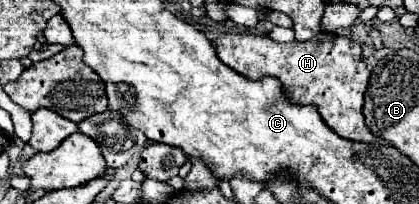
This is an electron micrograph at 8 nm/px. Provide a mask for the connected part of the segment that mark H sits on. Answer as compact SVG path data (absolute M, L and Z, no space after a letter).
M319 32L307 42L275 42L269 34L221 34L213 40L217 56L235 72L257 80L277 76L283 82L285 96L297 104L315 104L321 118L339 136L355 142L387 144L371 136L363 120L363 94L369 82L369 70L361 60L361 46L349 38Z

